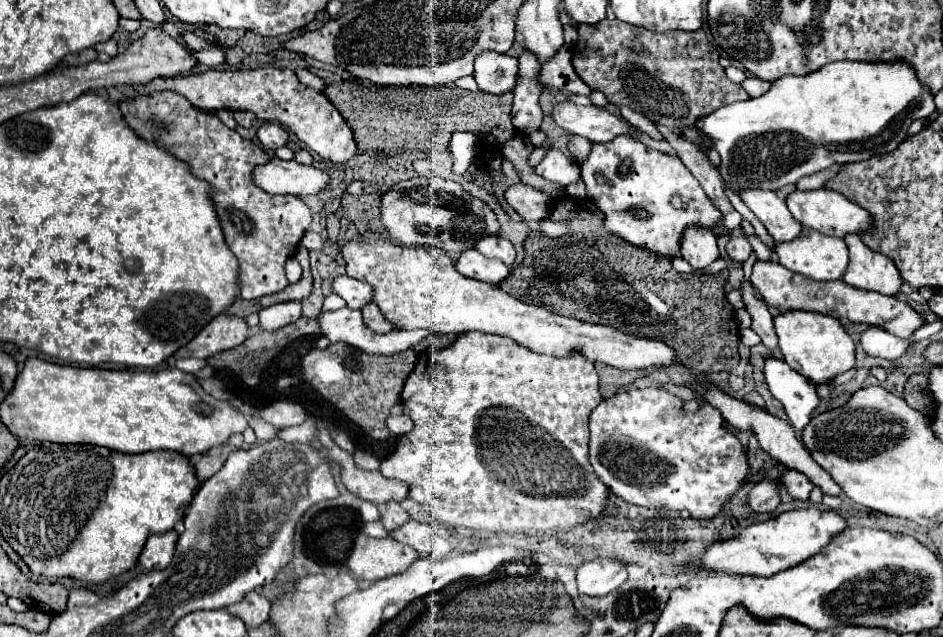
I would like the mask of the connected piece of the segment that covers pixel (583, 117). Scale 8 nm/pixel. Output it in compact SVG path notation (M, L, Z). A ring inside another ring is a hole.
M571 101L557 103L551 111L551 119L557 127L565 129L571 135L581 135L591 139L593 143L611 141L617 135L629 133L631 125L623 123L619 117L591 105L583 107Z

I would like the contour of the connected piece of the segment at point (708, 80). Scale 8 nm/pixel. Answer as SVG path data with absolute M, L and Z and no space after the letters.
M603 19L603 21L599 21L599 23L595 23L595 25L579 25L577 27L577 31L579 31L579 41L573 45L573 67L575 67L575 71L577 71L577 75L591 87L591 89L595 89L595 91L601 91L605 97L607 97L607 101L609 103L613 103L613 105L625 105L625 107L629 107L629 109L633 109L633 111L637 111L637 113L643 113L649 121L653 121L655 125L663 125L663 127L669 127L669 129L673 129L673 127L677 127L677 129L685 129L685 127L695 127L695 123L699 121L699 119L703 119L703 117L707 117L707 115L711 115L713 111L717 111L719 107L723 107L723 105L729 105L729 103L733 103L733 101L747 101L747 99L751 99L749 97L749 93L741 87L741 85L737 85L737 83L733 83L727 75L725 75L725 69L719 65L719 51L709 43L709 39L707 39L707 35L705 35L705 31L703 29L697 29L697 31L665 31L665 33L653 33L653 31L649 31L649 29L641 29L641 27L631 27L631 25L627 25L627 23L623 23L623 21L619 21L619 19Z

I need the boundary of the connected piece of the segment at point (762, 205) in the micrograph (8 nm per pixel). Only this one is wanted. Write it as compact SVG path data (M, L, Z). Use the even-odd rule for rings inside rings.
M747 189L739 191L739 197L757 215L757 219L763 221L765 229L775 239L775 243L791 241L799 235L799 223L795 223L793 215L785 207L785 199L781 199L775 191Z

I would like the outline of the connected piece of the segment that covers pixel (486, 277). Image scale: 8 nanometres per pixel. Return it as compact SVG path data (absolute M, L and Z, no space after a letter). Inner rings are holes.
M475 249L465 251L459 257L457 269L465 277L471 277L471 279L477 279L477 281L485 281L489 285L499 285L509 275L509 269L499 259L489 259L489 257L481 255Z

